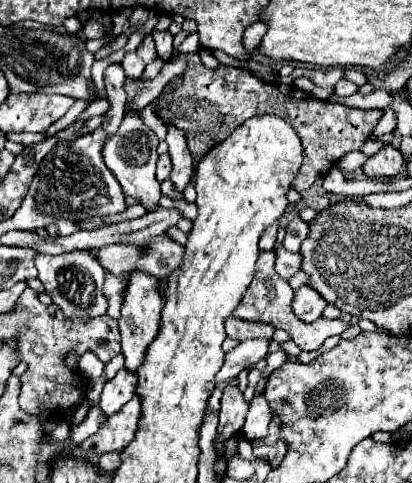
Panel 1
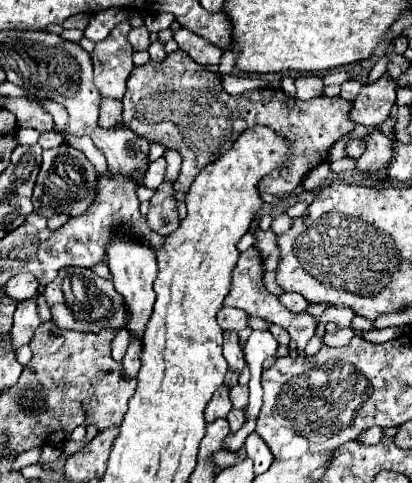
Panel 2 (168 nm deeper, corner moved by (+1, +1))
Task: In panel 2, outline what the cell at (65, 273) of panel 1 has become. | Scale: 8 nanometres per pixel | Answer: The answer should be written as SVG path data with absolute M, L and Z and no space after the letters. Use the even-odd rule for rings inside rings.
M65 268L59 270L57 278L45 286L45 300L51 308L53 322L59 328L81 330L81 332L99 332L103 328L123 328L127 314L123 298L115 292L111 280L103 280L93 274L91 268Z

